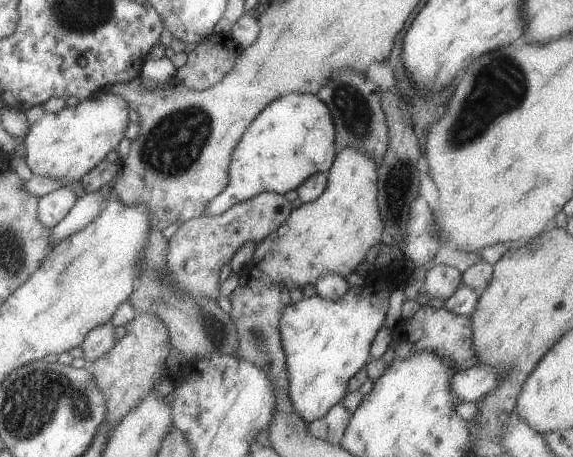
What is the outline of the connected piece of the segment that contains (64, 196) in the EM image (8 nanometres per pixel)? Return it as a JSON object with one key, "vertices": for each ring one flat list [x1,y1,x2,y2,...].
{"vertices":[[66,186,41,195,37,201,38,221,48,229,54,227,66,215,76,198,77,195]]}

